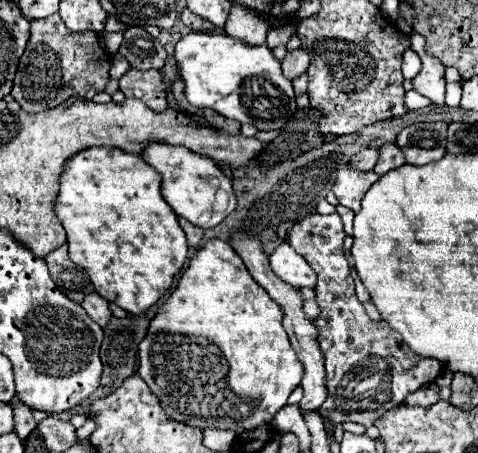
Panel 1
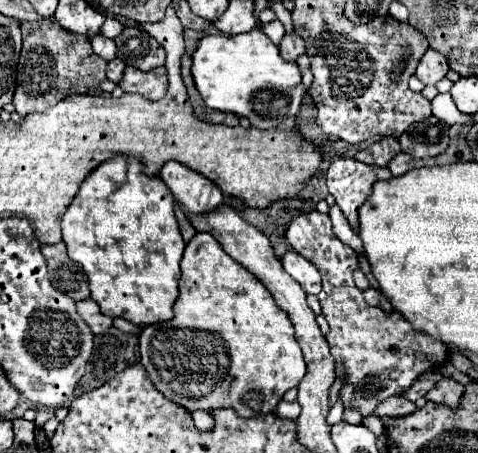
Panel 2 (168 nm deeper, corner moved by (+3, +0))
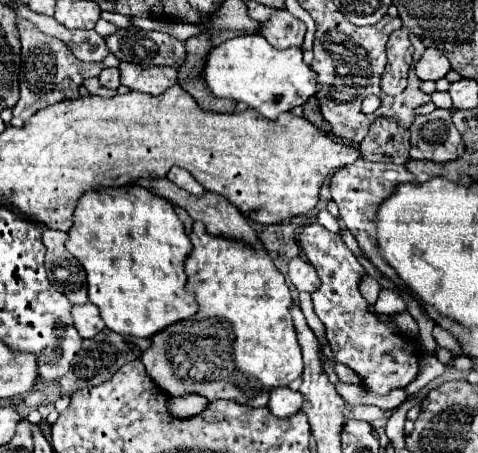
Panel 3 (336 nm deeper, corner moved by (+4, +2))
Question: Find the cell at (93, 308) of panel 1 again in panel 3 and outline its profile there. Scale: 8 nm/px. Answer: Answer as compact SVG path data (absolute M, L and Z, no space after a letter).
M92 303L74 305L72 319L74 319L74 325L82 339L94 339L104 329L104 321L102 321L96 305L92 305Z

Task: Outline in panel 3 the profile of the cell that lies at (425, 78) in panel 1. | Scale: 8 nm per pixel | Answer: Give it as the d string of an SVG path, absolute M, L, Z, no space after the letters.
M430 47L422 53L418 63L414 65L414 71L416 71L418 79L422 79L422 81L428 81L428 79L438 81L438 79L446 77L446 73L450 71L450 63L442 51Z

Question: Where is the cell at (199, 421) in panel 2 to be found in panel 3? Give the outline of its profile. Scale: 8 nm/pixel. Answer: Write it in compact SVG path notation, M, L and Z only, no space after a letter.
M196 393L180 395L180 397L168 397L168 415L176 419L188 419L198 413L202 413L208 405L206 397L200 397Z

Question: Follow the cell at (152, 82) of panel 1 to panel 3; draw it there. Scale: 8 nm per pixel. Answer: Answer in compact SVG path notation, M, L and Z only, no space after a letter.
M120 63L120 79L132 91L160 95L178 81L176 67L142 67L134 63Z

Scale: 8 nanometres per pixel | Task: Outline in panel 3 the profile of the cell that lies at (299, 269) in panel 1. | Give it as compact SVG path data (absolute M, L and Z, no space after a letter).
M294 257L288 263L288 275L290 281L298 291L314 293L320 287L320 277L316 275L316 269L302 257Z

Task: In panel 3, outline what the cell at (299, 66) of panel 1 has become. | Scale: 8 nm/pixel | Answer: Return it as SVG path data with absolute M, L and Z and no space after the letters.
M276 9L268 17L268 21L260 23L258 33L276 49L302 47L306 25L300 19L296 19L288 9Z

